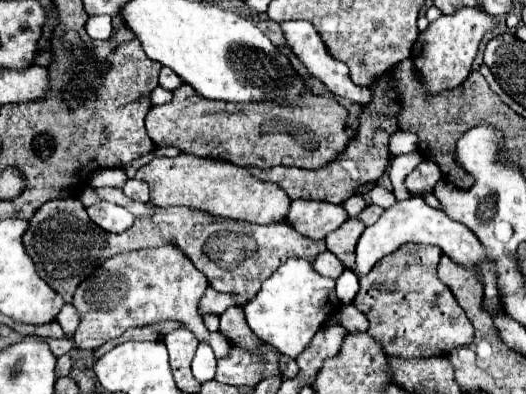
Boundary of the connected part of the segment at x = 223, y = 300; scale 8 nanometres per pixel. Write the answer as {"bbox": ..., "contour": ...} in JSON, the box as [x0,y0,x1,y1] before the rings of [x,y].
{"bbox":[199,286,235,316],"contour":[[[211,286],[205,290],[201,302],[199,302],[199,314],[207,316],[207,314],[215,314],[221,316],[229,306],[235,306],[233,298],[229,298],[227,294],[221,294],[217,290],[213,290]]]}

